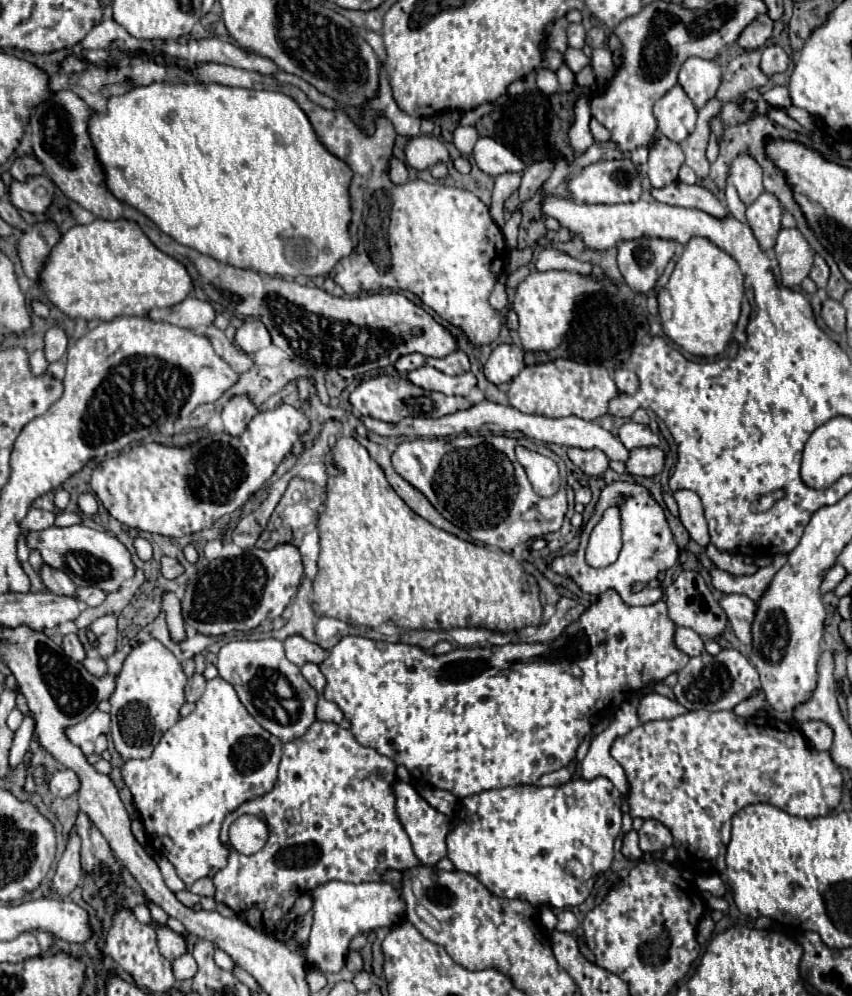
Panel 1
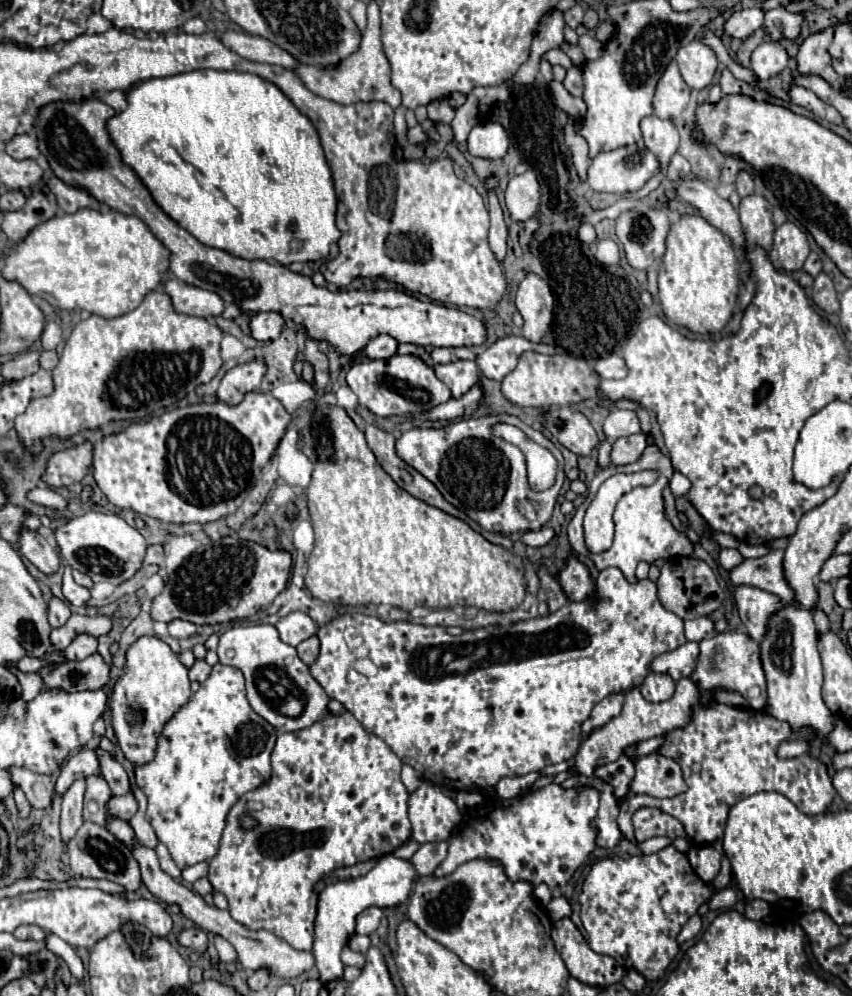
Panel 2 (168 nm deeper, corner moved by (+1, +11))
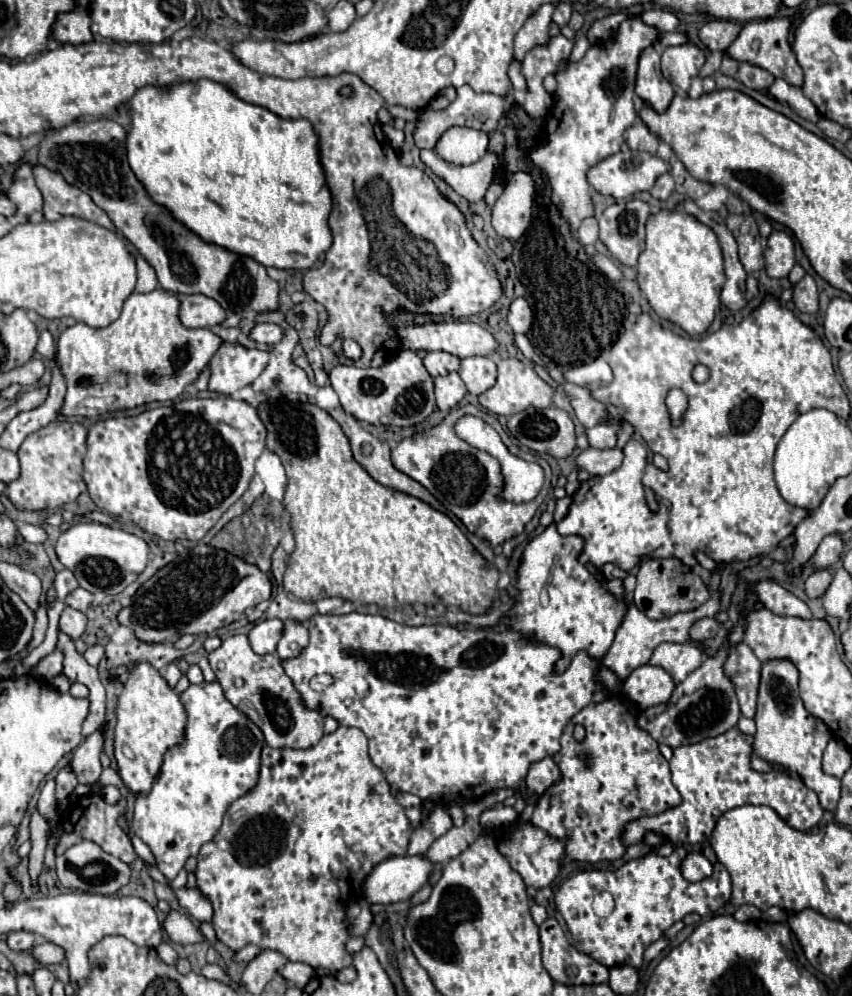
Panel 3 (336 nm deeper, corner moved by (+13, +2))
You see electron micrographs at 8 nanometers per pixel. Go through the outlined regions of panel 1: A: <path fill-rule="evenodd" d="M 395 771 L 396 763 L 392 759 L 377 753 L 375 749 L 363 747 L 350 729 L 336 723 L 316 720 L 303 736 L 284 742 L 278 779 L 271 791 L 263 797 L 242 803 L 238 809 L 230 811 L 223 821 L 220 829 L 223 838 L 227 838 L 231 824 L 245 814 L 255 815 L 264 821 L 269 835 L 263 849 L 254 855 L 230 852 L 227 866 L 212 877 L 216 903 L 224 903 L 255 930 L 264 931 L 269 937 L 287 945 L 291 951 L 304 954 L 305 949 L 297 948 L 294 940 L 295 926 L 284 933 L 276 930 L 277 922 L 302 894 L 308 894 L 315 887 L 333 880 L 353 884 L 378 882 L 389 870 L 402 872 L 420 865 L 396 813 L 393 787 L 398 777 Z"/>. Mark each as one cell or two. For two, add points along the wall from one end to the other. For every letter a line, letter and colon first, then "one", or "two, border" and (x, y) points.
A: one

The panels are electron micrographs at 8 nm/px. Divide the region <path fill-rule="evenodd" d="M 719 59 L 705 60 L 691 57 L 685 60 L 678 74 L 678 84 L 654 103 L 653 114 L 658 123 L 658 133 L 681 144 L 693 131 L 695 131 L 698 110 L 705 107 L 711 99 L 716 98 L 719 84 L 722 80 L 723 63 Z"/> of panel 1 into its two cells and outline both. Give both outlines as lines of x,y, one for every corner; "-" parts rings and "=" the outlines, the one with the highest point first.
691,57
685,60
679,70
678,84
698,110
716,98
723,70
723,63
719,65
719,62
719,59
=
679,84
672,87
667,94
654,103
653,114
658,123
658,133
663,134
671,142
681,144
695,131
698,109
691,102
691,99
688,99
687,94

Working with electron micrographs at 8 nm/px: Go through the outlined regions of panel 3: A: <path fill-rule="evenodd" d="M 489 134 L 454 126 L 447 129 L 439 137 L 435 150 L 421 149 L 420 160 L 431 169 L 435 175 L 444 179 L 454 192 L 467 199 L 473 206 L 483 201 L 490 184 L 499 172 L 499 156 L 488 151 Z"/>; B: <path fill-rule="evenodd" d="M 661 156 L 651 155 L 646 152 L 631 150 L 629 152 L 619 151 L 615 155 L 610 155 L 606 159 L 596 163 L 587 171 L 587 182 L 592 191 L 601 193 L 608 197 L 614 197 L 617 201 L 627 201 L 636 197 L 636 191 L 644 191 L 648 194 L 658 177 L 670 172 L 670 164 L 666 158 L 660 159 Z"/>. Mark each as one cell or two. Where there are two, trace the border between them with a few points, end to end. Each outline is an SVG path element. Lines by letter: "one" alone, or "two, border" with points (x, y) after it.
A: two, border (435, 149), (440, 156), (453, 165), (471, 164), (488, 152)
B: one

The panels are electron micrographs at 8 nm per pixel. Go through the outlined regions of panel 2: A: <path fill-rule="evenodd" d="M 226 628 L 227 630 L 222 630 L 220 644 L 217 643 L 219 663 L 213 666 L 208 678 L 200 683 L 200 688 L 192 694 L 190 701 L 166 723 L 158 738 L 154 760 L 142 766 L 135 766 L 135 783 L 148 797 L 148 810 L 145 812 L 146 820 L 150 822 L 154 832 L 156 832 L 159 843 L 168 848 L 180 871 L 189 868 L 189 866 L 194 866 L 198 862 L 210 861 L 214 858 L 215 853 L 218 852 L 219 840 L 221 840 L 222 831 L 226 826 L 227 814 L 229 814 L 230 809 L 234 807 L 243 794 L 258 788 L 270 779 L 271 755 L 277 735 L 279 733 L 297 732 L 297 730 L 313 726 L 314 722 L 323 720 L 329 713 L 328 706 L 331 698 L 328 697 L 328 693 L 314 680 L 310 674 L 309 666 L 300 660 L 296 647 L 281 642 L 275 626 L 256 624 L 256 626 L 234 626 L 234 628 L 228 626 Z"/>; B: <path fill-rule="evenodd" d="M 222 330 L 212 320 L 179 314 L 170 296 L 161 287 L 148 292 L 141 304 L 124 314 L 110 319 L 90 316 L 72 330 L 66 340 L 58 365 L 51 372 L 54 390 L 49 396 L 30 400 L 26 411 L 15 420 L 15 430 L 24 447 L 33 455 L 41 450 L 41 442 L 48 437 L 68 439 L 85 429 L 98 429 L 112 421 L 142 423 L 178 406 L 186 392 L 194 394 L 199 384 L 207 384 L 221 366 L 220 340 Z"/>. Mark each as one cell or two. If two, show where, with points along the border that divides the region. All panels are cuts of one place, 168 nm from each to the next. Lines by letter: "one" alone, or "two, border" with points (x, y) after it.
A: two, border (219, 663), (232, 665), (241, 671), (249, 705), (278, 733)
B: one

